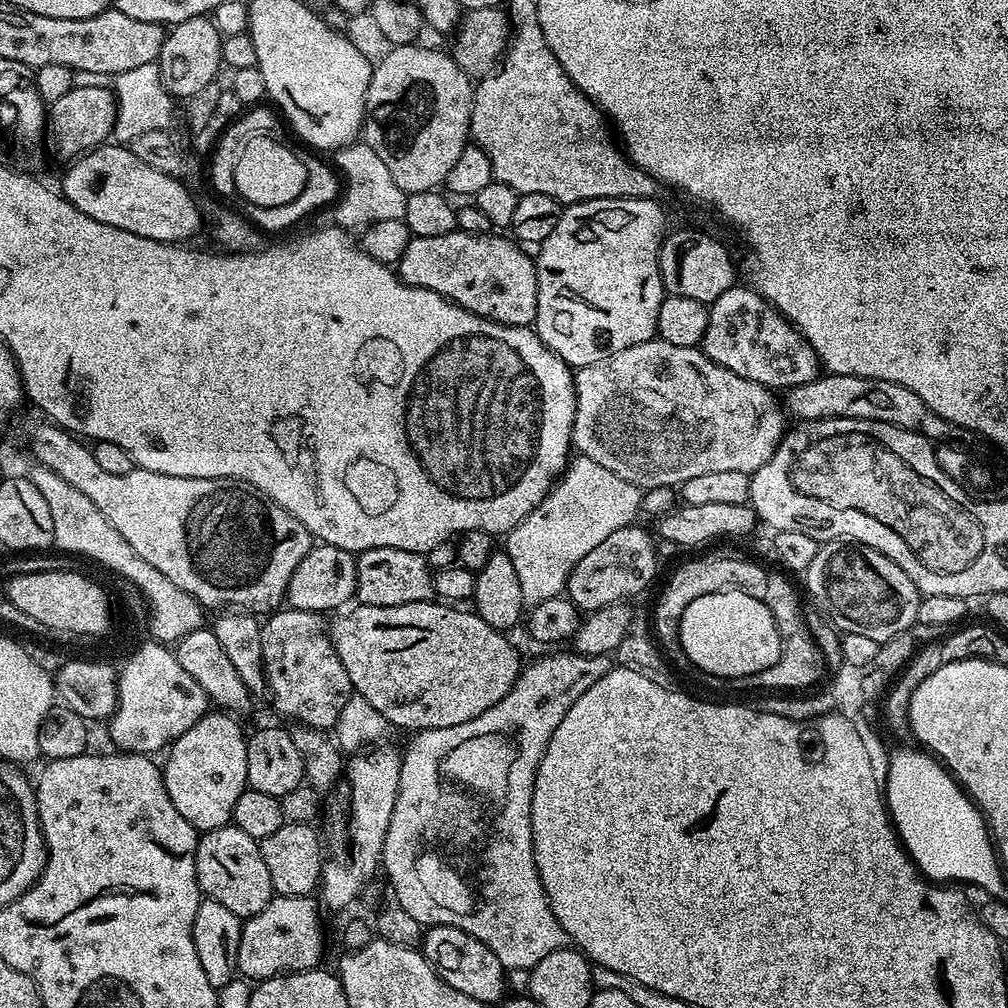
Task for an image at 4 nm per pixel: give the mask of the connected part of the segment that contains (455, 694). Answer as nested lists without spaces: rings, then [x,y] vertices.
[[[435,599],[406,602],[402,606],[357,603],[355,607],[349,607],[340,614],[345,616],[337,615],[337,620],[331,621],[332,645],[338,658],[342,658],[342,666],[346,666],[346,674],[350,674],[355,695],[366,698],[393,729],[462,726],[462,722],[470,722],[482,710],[490,710],[490,706],[502,702],[521,674],[520,656],[507,640],[509,637],[482,622],[475,611],[463,612],[460,609],[463,607],[449,606]]]

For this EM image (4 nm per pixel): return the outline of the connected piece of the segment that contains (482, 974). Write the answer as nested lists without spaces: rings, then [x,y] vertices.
[[[434,925],[423,933],[422,951],[430,966],[442,978],[446,986],[454,986],[462,994],[482,1002],[486,1006],[499,1005],[505,999],[504,976],[506,969],[490,946],[478,942],[478,938],[458,930],[454,926]]]

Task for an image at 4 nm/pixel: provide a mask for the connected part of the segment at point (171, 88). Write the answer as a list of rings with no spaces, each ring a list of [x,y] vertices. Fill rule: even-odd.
[[[195,16],[186,22],[178,22],[167,29],[160,57],[156,66],[161,74],[162,86],[173,98],[187,98],[198,94],[217,79],[216,71],[221,71],[220,41],[222,37],[215,22],[208,16]]]

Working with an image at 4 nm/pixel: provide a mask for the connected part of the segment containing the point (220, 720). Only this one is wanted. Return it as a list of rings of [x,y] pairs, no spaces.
[[[220,710],[209,711],[186,734],[173,740],[167,749],[168,761],[162,771],[166,794],[174,802],[174,810],[201,833],[225,827],[231,821],[238,794],[248,787],[246,750],[248,736],[240,729],[235,715]]]

